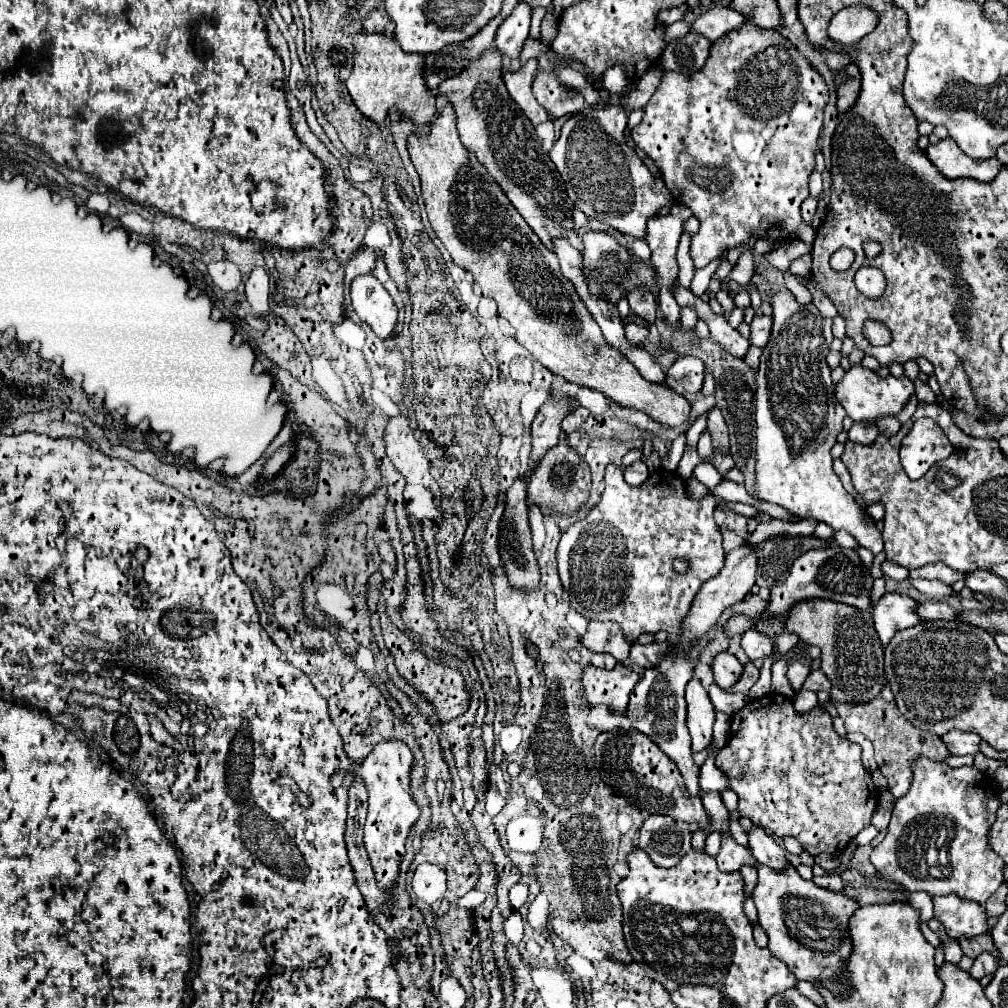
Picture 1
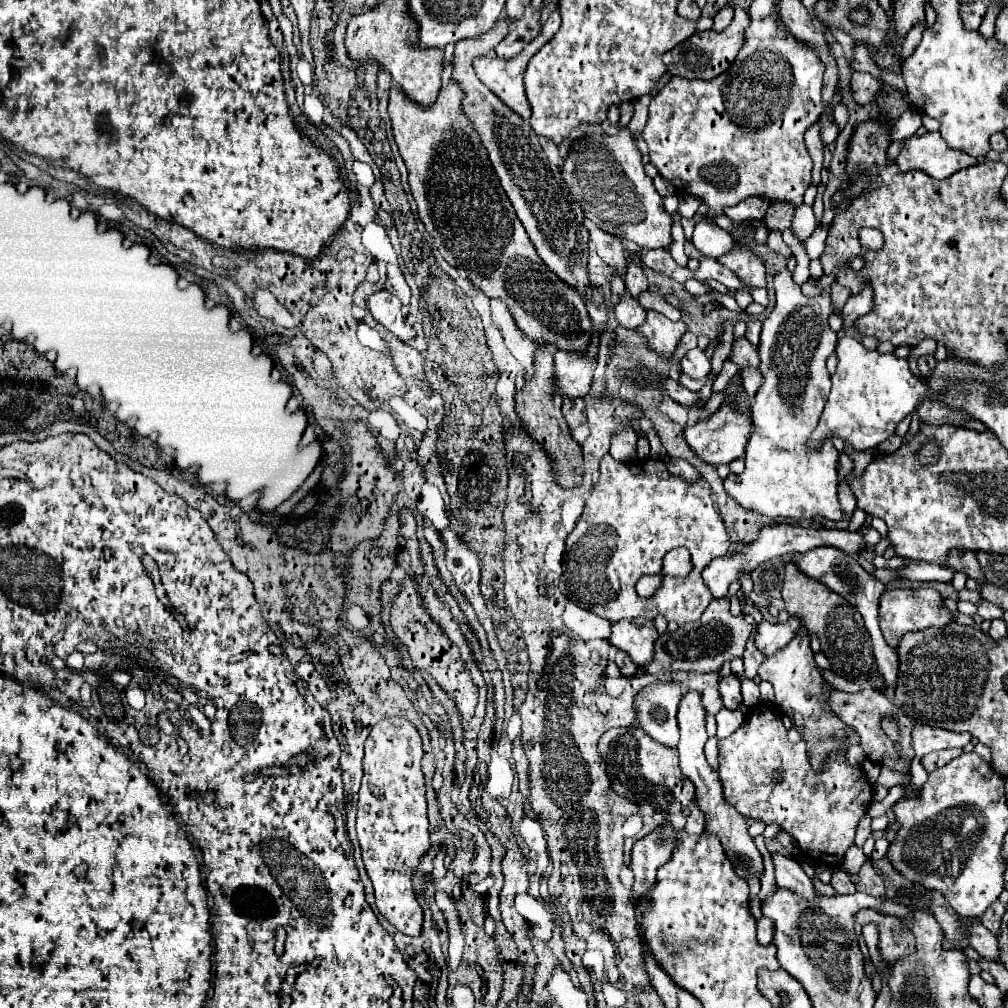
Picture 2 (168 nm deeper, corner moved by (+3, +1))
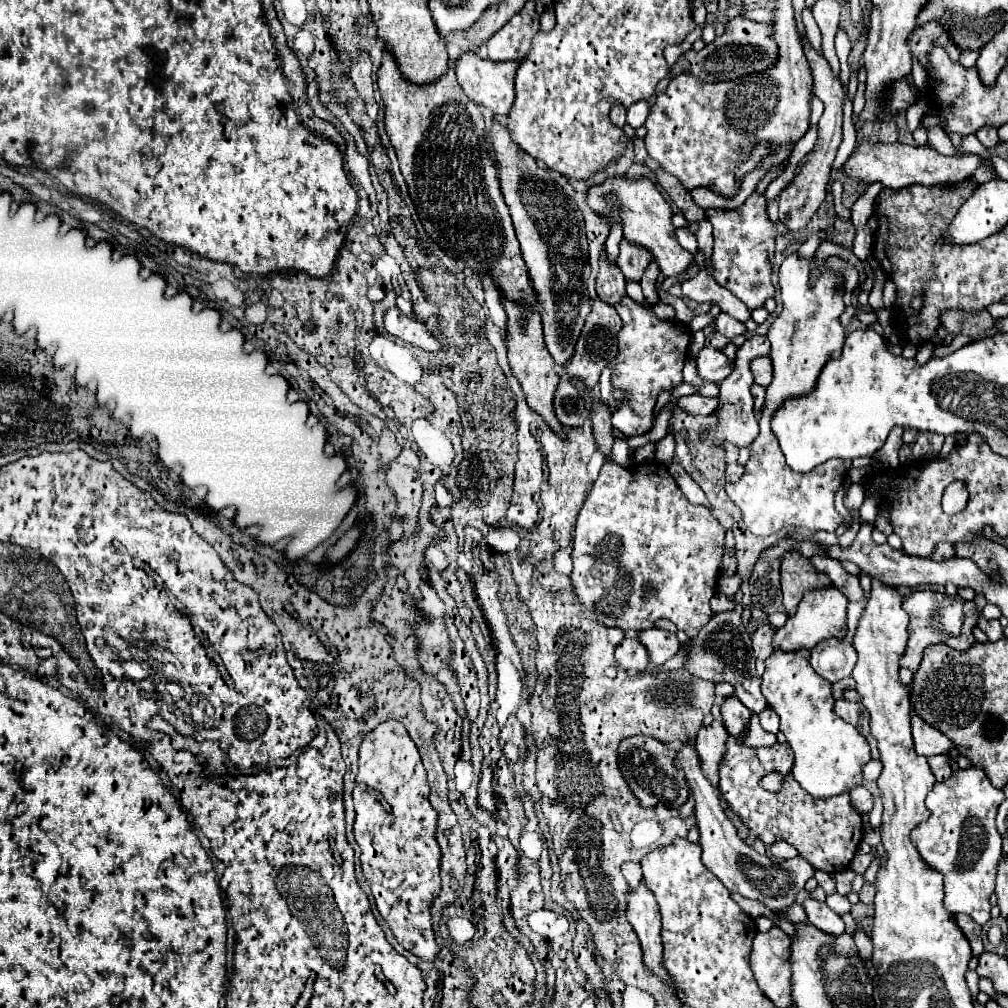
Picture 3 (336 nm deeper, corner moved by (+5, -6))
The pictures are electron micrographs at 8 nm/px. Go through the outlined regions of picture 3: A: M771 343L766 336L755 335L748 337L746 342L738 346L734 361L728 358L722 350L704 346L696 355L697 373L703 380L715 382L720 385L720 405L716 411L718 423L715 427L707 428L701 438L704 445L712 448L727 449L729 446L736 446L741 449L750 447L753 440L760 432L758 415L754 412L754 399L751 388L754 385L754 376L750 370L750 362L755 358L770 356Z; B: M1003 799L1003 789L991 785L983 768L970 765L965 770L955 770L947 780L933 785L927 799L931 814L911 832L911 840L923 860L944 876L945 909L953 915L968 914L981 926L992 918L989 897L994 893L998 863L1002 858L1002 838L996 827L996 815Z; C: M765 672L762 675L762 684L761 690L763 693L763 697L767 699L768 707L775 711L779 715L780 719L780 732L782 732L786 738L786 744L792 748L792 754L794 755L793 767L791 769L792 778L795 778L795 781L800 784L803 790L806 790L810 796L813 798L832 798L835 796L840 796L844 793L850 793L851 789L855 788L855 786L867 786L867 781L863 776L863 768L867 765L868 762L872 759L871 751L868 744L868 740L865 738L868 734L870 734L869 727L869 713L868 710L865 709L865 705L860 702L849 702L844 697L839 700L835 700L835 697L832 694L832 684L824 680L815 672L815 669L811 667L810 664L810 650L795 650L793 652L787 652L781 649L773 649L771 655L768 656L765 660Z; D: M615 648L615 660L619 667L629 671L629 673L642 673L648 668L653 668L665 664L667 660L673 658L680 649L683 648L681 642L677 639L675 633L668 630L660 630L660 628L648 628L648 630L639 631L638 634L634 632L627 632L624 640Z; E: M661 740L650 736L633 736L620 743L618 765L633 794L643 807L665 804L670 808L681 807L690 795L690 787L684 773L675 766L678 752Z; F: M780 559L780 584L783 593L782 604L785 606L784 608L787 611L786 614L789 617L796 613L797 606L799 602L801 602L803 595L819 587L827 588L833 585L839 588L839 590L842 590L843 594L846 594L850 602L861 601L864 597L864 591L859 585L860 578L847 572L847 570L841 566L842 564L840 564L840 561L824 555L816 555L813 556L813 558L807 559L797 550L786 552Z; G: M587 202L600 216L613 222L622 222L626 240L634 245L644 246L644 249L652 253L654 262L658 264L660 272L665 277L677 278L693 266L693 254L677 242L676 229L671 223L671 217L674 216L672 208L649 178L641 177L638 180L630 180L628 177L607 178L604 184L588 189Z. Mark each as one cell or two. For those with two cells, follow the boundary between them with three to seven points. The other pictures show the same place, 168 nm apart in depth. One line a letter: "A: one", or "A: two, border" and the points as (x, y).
A: two, border (734, 361), (733, 368), (720, 385)
B: one
C: two, border (836, 700), (833, 704), (834, 711), (865, 736)
D: two, border (637, 634), (636, 636), (643, 644), (651, 665)
E: one
F: two, border (810, 559), (810, 563), (824, 573), (832, 584)
G: one

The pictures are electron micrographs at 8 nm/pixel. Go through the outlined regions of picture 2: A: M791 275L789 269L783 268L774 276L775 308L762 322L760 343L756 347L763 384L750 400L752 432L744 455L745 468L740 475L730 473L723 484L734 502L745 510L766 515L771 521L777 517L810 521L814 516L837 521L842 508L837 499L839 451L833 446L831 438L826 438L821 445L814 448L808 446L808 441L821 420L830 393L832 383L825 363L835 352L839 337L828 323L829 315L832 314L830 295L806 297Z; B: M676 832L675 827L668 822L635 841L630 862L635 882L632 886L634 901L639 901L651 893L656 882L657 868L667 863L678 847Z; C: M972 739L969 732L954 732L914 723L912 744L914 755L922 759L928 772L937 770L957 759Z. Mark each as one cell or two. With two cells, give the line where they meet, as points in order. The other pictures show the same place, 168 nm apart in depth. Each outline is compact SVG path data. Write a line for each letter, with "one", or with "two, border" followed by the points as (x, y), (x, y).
A: one
B: one
C: two, border (962, 748), (944, 748), (928, 752), (921, 758)

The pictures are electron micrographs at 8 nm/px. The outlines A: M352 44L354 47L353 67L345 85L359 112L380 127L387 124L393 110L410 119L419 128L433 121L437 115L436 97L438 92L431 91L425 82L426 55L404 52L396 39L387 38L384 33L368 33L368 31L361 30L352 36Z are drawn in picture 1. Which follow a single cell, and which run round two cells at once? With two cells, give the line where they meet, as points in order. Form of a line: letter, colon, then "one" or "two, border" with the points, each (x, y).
A: one

